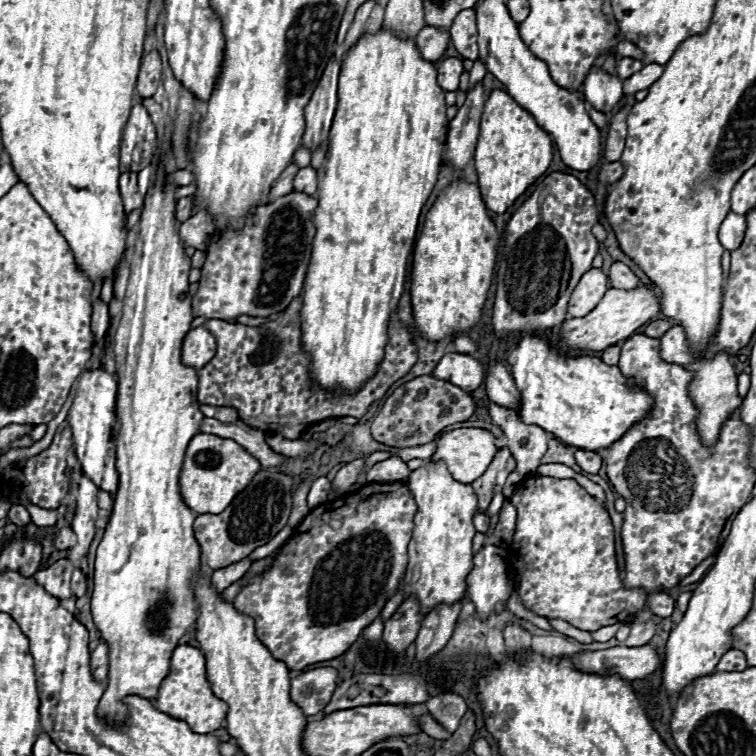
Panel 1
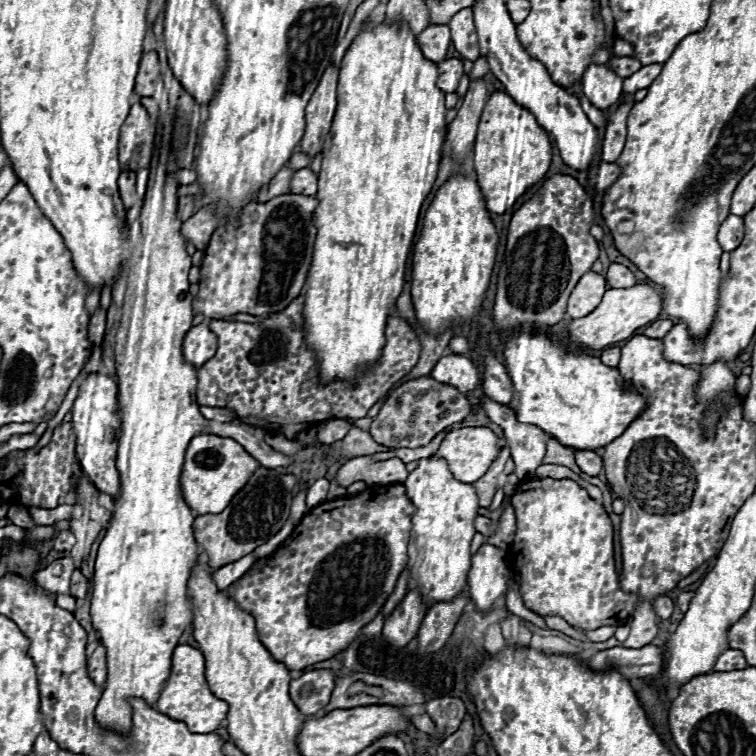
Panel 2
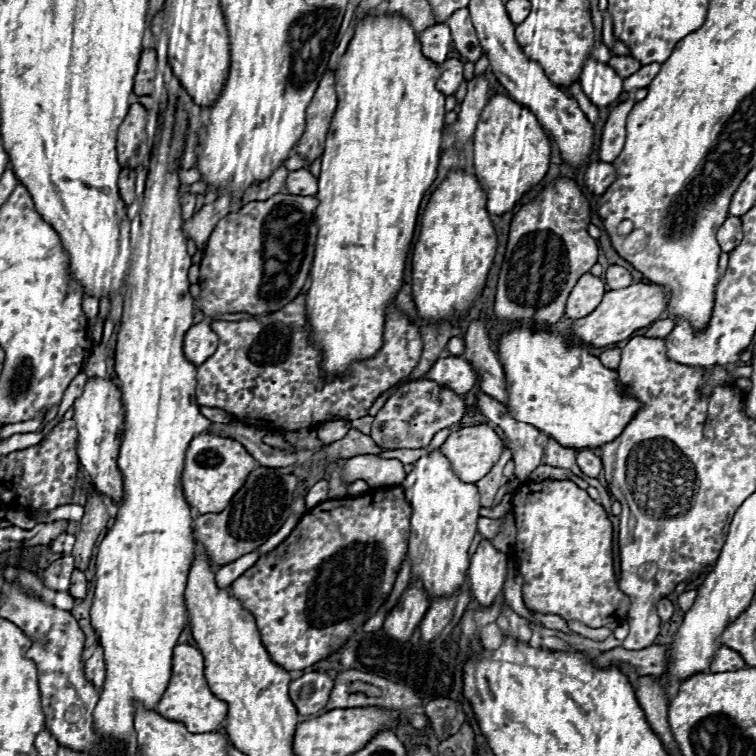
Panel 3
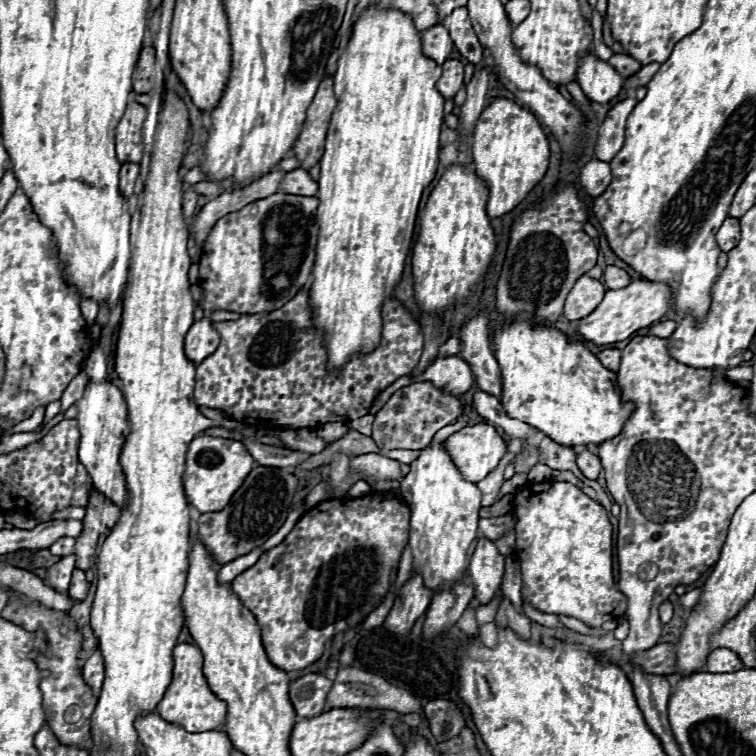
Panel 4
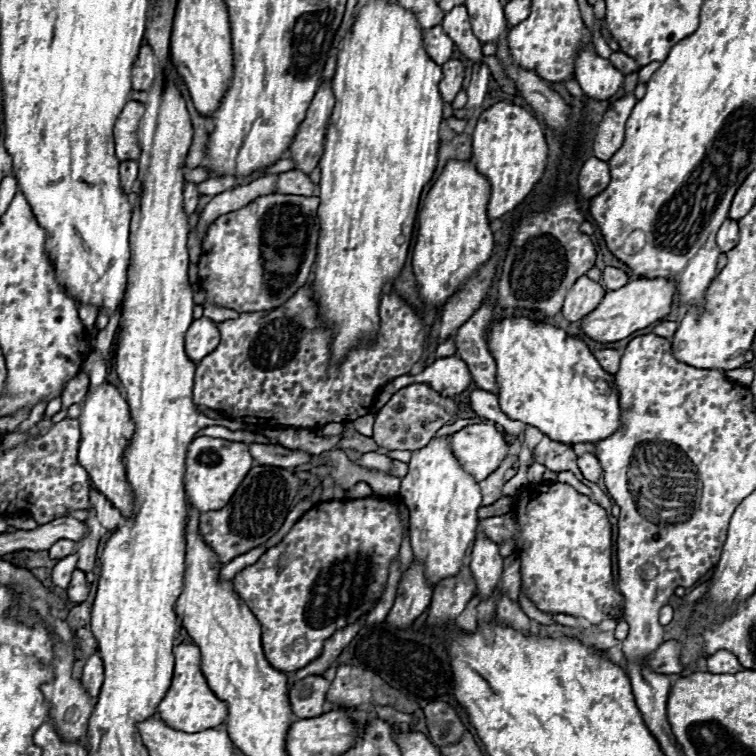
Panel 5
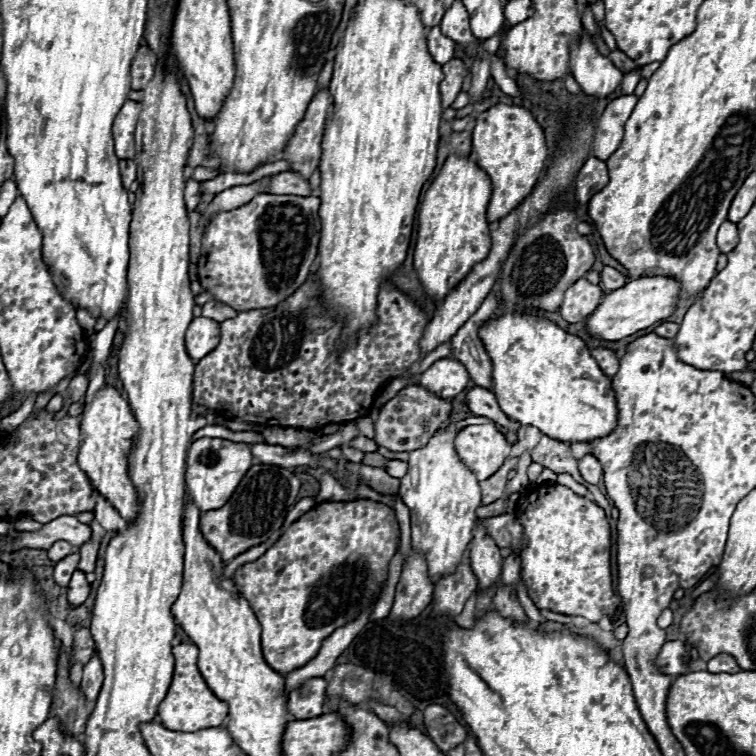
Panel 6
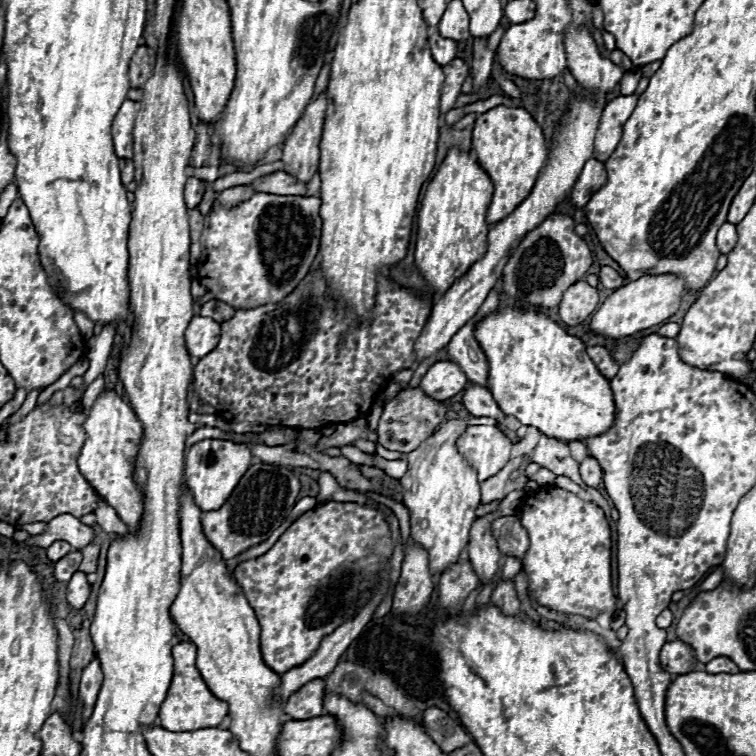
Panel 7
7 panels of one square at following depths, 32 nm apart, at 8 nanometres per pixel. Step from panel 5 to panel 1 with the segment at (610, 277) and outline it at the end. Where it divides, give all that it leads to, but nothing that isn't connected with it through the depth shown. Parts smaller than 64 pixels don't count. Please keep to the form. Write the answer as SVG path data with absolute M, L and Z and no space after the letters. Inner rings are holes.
M614 262L610 266L608 280L610 280L612 288L622 288L622 290L634 290L634 288L640 286L638 276L626 264L622 264L622 262Z

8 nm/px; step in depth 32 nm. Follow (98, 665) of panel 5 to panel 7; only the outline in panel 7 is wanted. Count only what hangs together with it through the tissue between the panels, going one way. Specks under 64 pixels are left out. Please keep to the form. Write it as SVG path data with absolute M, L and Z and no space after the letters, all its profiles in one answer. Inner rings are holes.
M94 658L82 672L82 682L80 682L80 698L86 708L92 708L96 702L96 696L102 686L102 670L98 658Z

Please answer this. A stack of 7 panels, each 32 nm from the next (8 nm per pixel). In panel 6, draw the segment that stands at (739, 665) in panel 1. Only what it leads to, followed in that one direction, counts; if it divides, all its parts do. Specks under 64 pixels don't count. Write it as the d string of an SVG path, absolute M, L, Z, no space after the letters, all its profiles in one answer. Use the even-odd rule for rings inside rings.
M716 654L714 658L708 660L708 672L712 672L712 674L720 674L720 672L734 674L734 672L740 672L740 670L742 668L738 666L738 662L730 654Z

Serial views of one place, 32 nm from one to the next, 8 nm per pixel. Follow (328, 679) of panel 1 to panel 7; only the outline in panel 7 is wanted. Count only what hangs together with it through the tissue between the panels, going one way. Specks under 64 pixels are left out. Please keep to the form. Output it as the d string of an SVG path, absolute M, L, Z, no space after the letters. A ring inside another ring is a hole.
M316 678L312 682L306 682L296 694L288 698L284 704L284 712L294 720L308 720L322 714L322 698L324 698L326 682L322 678Z

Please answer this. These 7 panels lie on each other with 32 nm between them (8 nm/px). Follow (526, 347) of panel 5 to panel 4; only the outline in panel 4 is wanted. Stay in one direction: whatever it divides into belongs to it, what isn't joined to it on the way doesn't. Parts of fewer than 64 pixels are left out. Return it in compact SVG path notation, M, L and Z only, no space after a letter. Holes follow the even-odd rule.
M522 320L510 322L494 332L494 354L502 372L502 406L508 412L508 416L538 428L562 446L598 446L600 442L614 438L624 428L628 414L632 414L636 408L634 402L622 402L616 372L606 370L582 342L568 340L560 330L532 326Z

